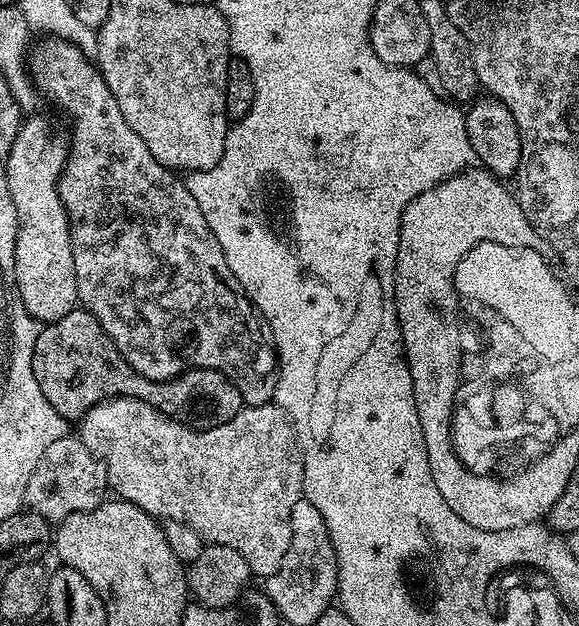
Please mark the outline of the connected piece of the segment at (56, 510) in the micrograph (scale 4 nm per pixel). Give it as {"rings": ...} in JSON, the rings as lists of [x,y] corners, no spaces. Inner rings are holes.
{"rings":[[[67,434],[52,443],[47,453],[43,453],[39,465],[35,465],[35,473],[31,473],[25,486],[24,502],[28,510],[39,512],[50,524],[56,525],[71,517],[71,513],[90,511],[106,502],[108,487],[104,463],[96,459],[87,445],[83,445],[80,437]]]}

